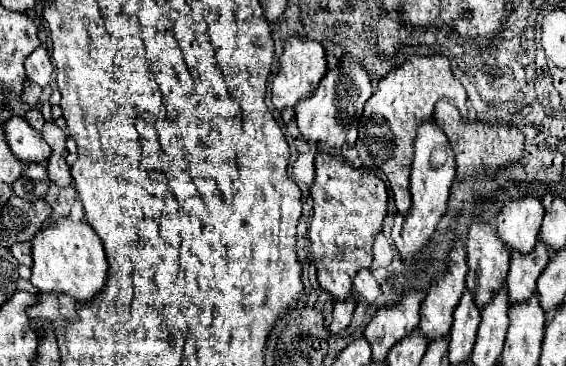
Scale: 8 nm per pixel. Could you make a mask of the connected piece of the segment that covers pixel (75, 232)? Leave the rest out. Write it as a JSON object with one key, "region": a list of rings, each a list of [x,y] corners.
{"region":[[[60,218],[56,222],[46,224],[30,244],[34,258],[30,282],[40,292],[64,292],[74,296],[78,304],[84,304],[104,288],[108,262],[102,240],[88,222],[84,220],[74,222],[70,218]]]}

